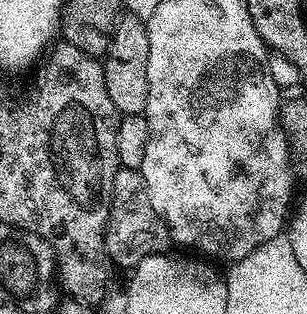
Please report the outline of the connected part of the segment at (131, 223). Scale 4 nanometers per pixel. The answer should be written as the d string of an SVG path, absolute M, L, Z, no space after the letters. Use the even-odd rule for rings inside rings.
M120 167L113 179L109 206L110 213L107 227L104 230L104 241L107 253L116 266L140 265L152 253L164 252L168 248L166 245L172 244L167 224L160 219L157 211L153 211L153 207L149 203L145 179L139 170Z

